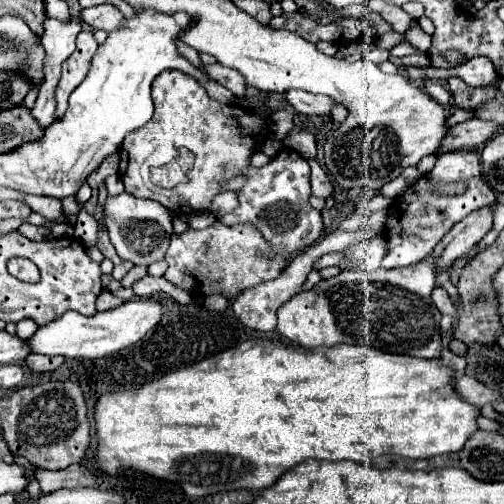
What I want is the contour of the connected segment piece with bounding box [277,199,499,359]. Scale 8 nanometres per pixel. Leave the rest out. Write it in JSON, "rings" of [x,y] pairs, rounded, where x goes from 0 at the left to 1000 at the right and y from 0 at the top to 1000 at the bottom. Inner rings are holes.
{"rings":[[[990,395],[915,435],[867,482],[863,498],[812,530],[748,534],[740,542],[677,538],[669,550],[637,554],[621,573],[597,577],[550,613],[550,657],[569,673],[609,688],[661,688],[673,681],[732,685],[764,700],[815,704],[839,712],[875,708],[875,621],[855,597],[863,550],[887,538],[907,514],[927,506],[978,446],[978,419]]]}

